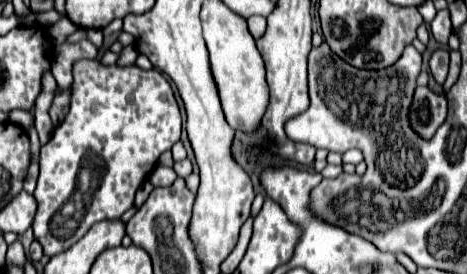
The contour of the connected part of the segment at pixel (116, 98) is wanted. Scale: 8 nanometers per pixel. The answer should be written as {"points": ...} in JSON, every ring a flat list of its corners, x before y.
{"points":[[79,60,79,62,73,64,73,78,75,78,75,82,71,86,73,92,71,92,69,112,67,112,65,120,53,130,49,142,41,146,41,152,39,152,39,180,37,180,37,188,35,188,35,194,33,194,37,204,39,204,37,216,33,220,33,232,35,232,35,238,39,240,39,244,43,246,43,254,49,256,49,258,65,252,67,248,71,248,77,240,81,240,85,236,85,232,93,224,103,222,103,220,121,218,123,212,127,212,133,206,135,192,147,180,149,172,153,172,153,168,157,166,157,158,165,150,171,150,171,146,181,138,181,110,179,110,179,104,177,104,177,100,173,96,173,90,169,86,169,82,155,68,153,70,141,70,137,66,105,66,99,60]]}

